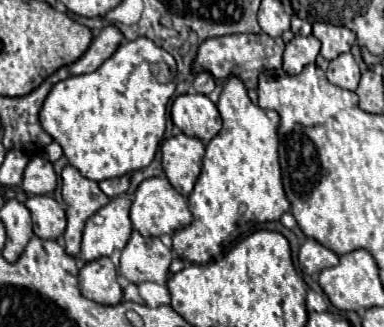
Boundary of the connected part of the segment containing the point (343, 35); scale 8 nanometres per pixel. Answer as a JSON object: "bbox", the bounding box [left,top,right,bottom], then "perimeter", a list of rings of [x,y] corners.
{"bbox":[313,22,355,60],"perimeter":[[[315,22],[313,36],[321,42],[321,56],[325,60],[333,60],[343,52],[349,52],[351,46],[355,44],[355,34],[345,26]]]}

